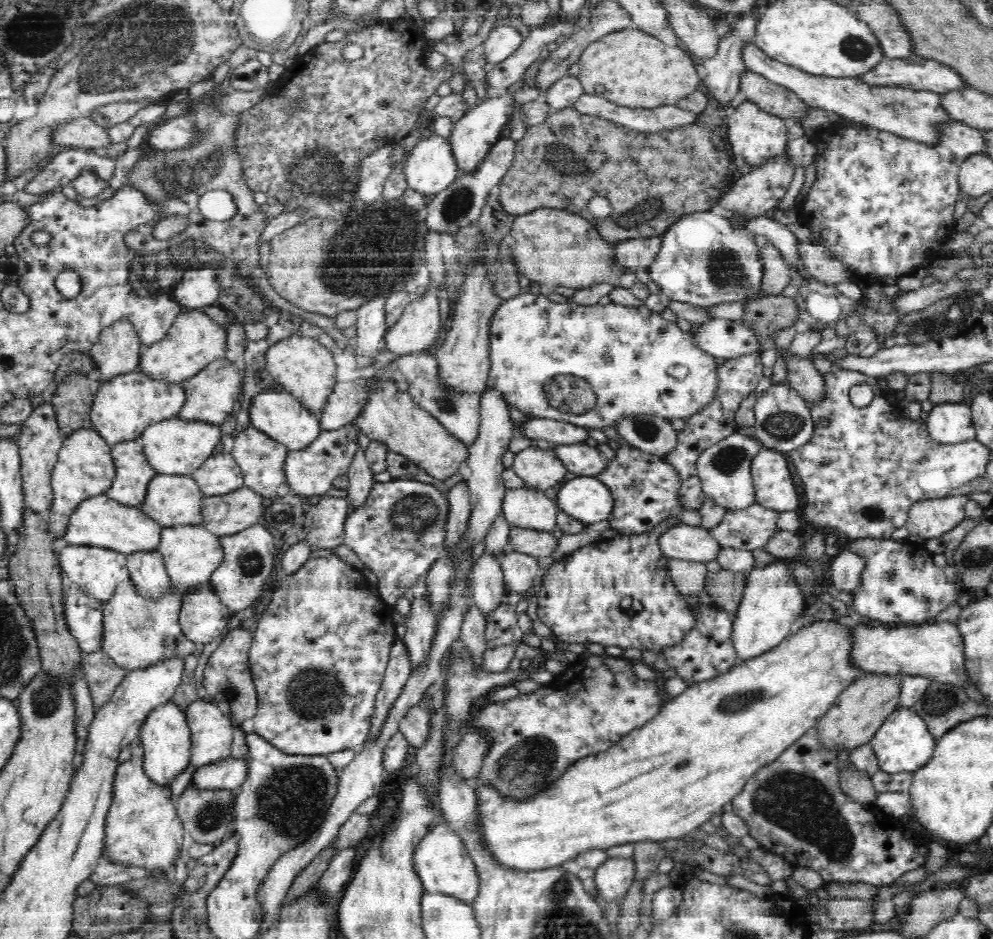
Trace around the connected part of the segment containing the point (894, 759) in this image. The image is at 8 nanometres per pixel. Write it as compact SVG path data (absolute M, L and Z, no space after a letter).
M898 708L876 733L869 744L876 754L879 767L888 774L900 771L913 773L924 766L932 759L938 740L930 734L925 720L913 708Z

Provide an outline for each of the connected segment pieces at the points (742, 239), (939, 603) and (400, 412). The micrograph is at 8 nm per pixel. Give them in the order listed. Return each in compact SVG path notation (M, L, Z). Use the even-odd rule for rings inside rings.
M714 206L708 212L682 217L663 234L661 252L650 264L650 279L672 301L694 306L712 306L722 302L748 302L758 298L764 265L755 235L736 229L726 219L728 211Z
M863 538L852 540L844 551L859 554L865 562L861 583L852 591L851 607L860 616L884 623L920 624L956 603L958 590L932 561L935 554L918 540Z
M395 382L386 383L381 387L382 390L377 390L376 393L369 396L363 411L355 418L355 426L359 432L368 436L371 441L375 440L385 444L390 451L407 456L418 465L419 469L426 471L432 477L432 480L444 482L452 476L456 476L457 470L463 464L465 458L468 457L468 445L444 429L439 424L438 419L432 417L430 413L414 402L414 399L410 398L408 392L399 392Z

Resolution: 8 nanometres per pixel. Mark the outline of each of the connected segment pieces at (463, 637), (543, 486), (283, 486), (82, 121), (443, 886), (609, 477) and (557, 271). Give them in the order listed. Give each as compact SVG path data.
M472 603L464 615L461 631L458 636L461 643L466 643L469 654L476 659L478 663L483 662L486 645L484 644L484 634L486 626L486 615L475 603Z
M531 446L515 454L511 469L530 487L540 491L562 486L569 471L554 451Z
M251 424L234 436L234 444L231 451L231 455L241 468L245 487L257 492L262 497L268 497L272 500L278 496L286 496L291 491L287 485L286 473L283 469L288 453L289 450L286 446L276 442L269 435L264 434L264 432Z
M83 116L59 123L51 134L51 140L54 144L101 152L113 143L104 127Z
M447 823L437 824L420 840L411 855L414 872L428 893L444 893L459 901L472 904L479 892L478 871L462 839Z
M621 445L614 458L609 460L608 468L604 472L597 474L595 478L606 484L613 493L614 508L607 520L611 528L617 529L620 534L642 534L649 531L651 527L658 526L664 518L672 516L680 517L682 524L695 527L700 527L702 524L702 516L700 516L698 510L684 510L684 507L680 504L678 490L680 490L681 483L678 473L673 466L663 462L658 455L644 452L632 445Z
M544 208L518 215L512 226L516 246L512 251L517 269L533 284L568 286L575 289L603 284L620 288L632 287L636 280L634 271L622 268L617 262L615 245L602 239L592 222L569 214L568 211Z

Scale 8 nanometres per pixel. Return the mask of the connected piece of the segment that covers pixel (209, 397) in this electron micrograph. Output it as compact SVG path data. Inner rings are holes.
M215 360L210 362L204 370L186 379L182 387L186 390L185 405L177 414L182 419L200 419L210 423L221 425L226 417L232 414L234 400L240 396L240 384L238 384L238 368L228 360Z

